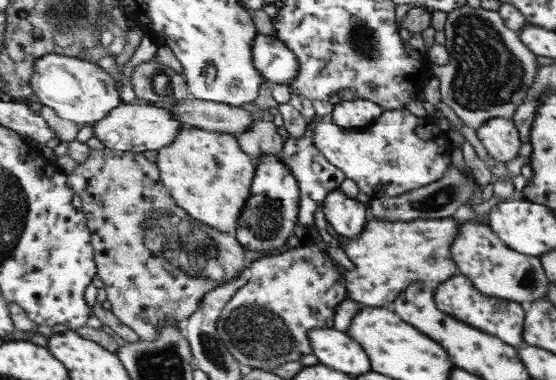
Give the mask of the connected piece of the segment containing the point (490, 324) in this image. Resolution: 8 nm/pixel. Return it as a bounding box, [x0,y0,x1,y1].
[437,273,523,347]

